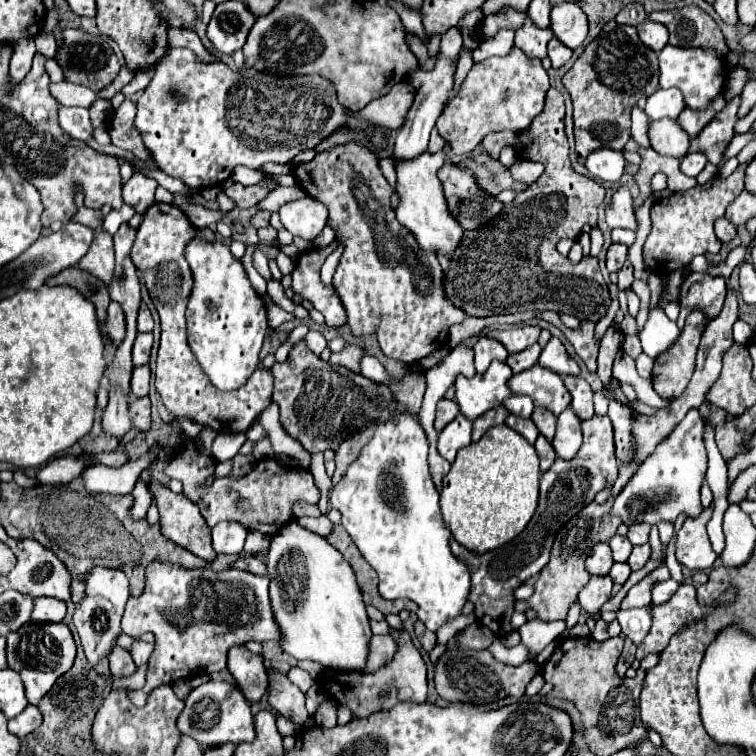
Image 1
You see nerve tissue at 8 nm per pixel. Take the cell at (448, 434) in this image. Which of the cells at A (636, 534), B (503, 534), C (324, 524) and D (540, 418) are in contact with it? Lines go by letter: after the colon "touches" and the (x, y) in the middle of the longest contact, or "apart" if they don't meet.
A: apart
B: touches (459, 450)
C: apart
D: apart

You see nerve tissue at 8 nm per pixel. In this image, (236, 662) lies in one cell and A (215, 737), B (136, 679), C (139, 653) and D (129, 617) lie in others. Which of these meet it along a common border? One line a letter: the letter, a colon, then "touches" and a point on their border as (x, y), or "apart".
A: touches (242, 694)
B: apart
C: apart
D: touches (228, 651)

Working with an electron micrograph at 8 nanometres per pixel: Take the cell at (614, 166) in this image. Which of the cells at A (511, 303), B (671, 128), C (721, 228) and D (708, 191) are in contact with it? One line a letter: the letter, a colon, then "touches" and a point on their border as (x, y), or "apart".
A: touches (595, 179)
B: apart
C: apart
D: apart

